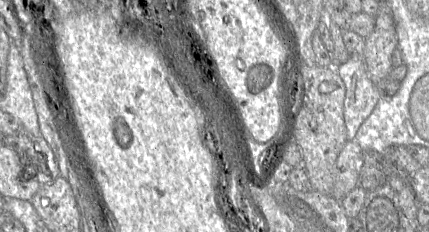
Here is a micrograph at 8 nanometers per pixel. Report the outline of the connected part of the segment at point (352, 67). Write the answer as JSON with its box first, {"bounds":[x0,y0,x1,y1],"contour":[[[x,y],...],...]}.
{"bounds":[335,57,380,140],"contour":[[[349,57],[335,69],[345,86],[343,118],[347,140],[354,140],[360,125],[380,99],[380,93],[370,79],[362,57]]]}

